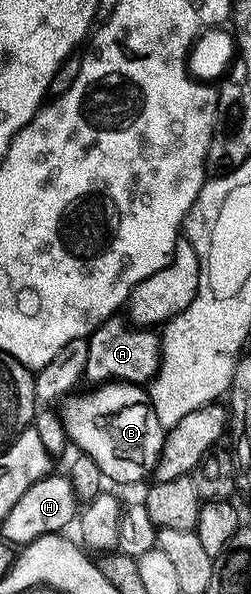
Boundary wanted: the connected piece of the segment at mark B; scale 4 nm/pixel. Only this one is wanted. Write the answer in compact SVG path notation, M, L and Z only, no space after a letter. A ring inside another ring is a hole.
M111 383L95 388L94 393L86 393L83 397L71 396L65 402L64 412L65 430L69 440L79 445L81 452L100 467L103 478L115 481L118 485L138 485L141 481L149 482L155 476L158 462L162 459L162 452L166 446L167 429L162 426L156 415L153 404L147 403L148 393L145 388L137 385Z

